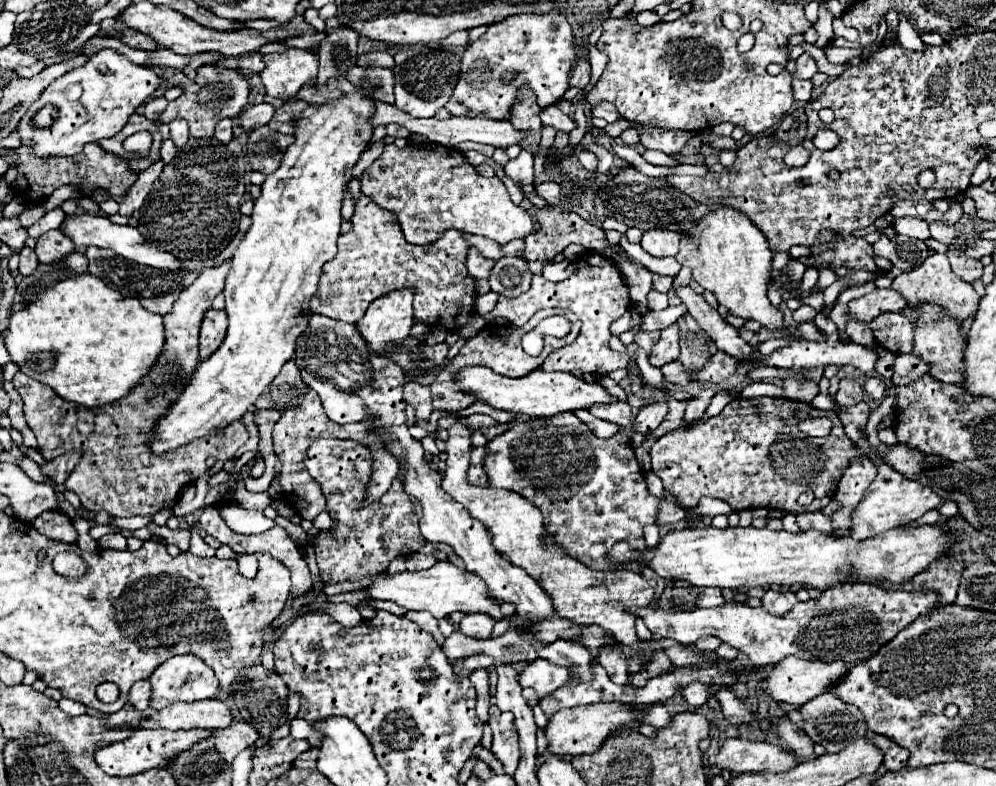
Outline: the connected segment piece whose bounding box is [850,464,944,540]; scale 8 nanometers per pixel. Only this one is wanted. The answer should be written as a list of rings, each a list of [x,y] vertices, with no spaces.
[[[882,464],[882,466],[878,466],[878,476],[874,478],[872,486],[864,492],[864,498],[852,516],[850,536],[854,540],[866,540],[870,536],[878,536],[890,528],[904,526],[904,524],[918,520],[928,510],[938,510],[938,506],[942,502],[944,500],[938,498],[938,494],[934,494],[930,488],[922,486],[920,482],[908,480],[902,474],[898,474],[896,470],[892,470],[888,464]]]

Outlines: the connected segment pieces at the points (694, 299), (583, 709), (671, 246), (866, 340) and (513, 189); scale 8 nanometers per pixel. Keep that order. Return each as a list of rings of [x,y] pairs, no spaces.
[[[688,286],[678,288],[678,298],[688,306],[688,314],[700,324],[700,328],[716,342],[718,350],[730,354],[732,358],[738,358],[738,362],[752,360],[752,346],[746,344],[738,330],[730,326],[718,310],[714,310],[702,294],[692,292]]]
[[[610,702],[610,704],[590,704],[590,706],[578,706],[578,708],[568,708],[560,710],[554,714],[546,728],[544,736],[548,740],[548,750],[556,756],[576,756],[576,754],[592,754],[600,748],[600,744],[608,738],[610,732],[618,728],[628,728],[630,722],[634,720],[630,704],[620,704],[620,702]]]
[[[646,230],[640,244],[652,256],[676,256],[680,234],[674,234],[672,230]]]
[[[848,318],[848,322],[846,322],[846,334],[848,334],[848,338],[850,338],[852,342],[856,342],[856,344],[864,344],[864,346],[876,344],[874,334],[872,334],[872,330],[868,328],[866,322],[858,322],[858,320]]]
[[[506,175],[502,178],[502,181],[508,190],[511,200],[519,205],[524,198],[524,193],[521,188]]]

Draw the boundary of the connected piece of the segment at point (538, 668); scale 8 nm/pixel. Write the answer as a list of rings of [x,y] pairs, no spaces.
[[[542,658],[530,662],[530,666],[526,666],[526,670],[518,676],[518,682],[522,686],[534,688],[538,698],[544,698],[546,694],[564,686],[568,680],[570,680],[570,672],[564,666],[544,662]]]

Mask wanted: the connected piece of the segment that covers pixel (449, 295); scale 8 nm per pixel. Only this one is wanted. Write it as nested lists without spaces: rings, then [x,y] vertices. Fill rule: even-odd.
[[[360,194],[360,198],[356,200],[356,206],[354,206],[352,228],[348,234],[338,236],[338,252],[322,268],[320,290],[310,300],[310,310],[316,314],[322,314],[322,316],[336,318],[336,320],[358,322],[364,316],[364,312],[372,300],[388,294],[390,290],[408,286],[408,288],[414,288],[414,318],[416,320],[428,322],[430,326],[438,326],[444,330],[460,330],[472,316],[474,298],[476,298],[474,278],[470,278],[470,274],[466,270],[468,248],[470,246],[466,244],[466,240],[462,238],[462,234],[458,230],[446,230],[446,234],[442,234],[442,238],[438,238],[438,242],[432,242],[430,246],[414,246],[414,244],[406,242],[402,228],[398,226],[398,218],[394,218],[394,214],[390,214],[390,210],[378,208],[378,204],[370,202],[370,198],[366,198],[366,194]]]

